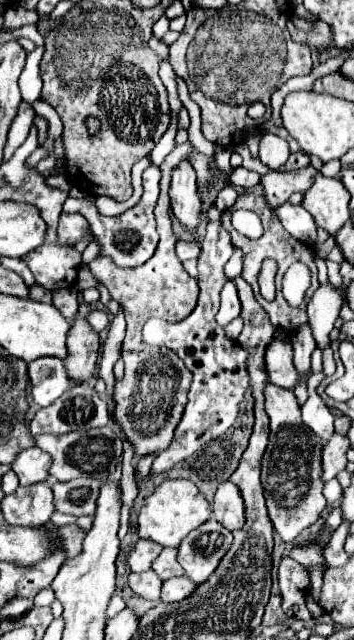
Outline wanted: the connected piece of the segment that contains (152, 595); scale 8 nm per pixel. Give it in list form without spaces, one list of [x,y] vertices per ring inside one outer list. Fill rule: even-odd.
[[[145,571],[145,573],[141,573],[141,575],[131,573],[131,575],[127,577],[127,583],[129,583],[129,587],[133,589],[133,593],[139,595],[141,599],[147,599],[147,601],[159,599],[161,579],[157,579],[157,573],[155,573],[155,571]]]

